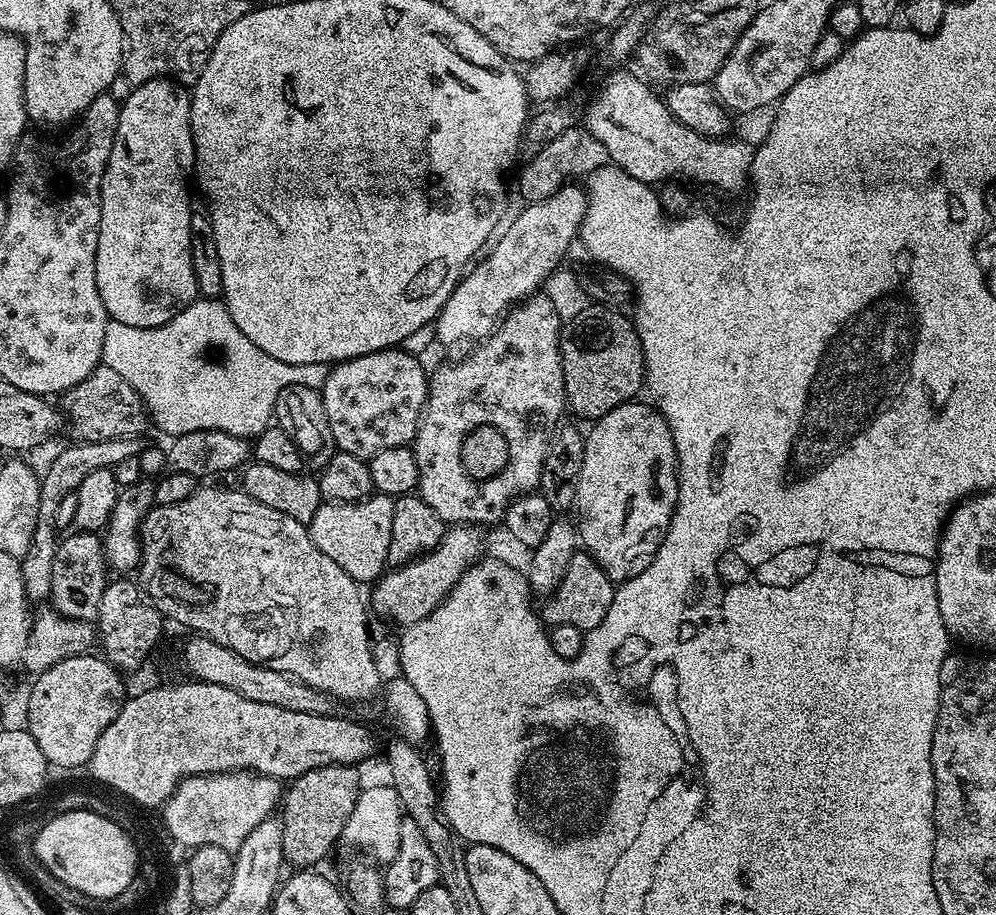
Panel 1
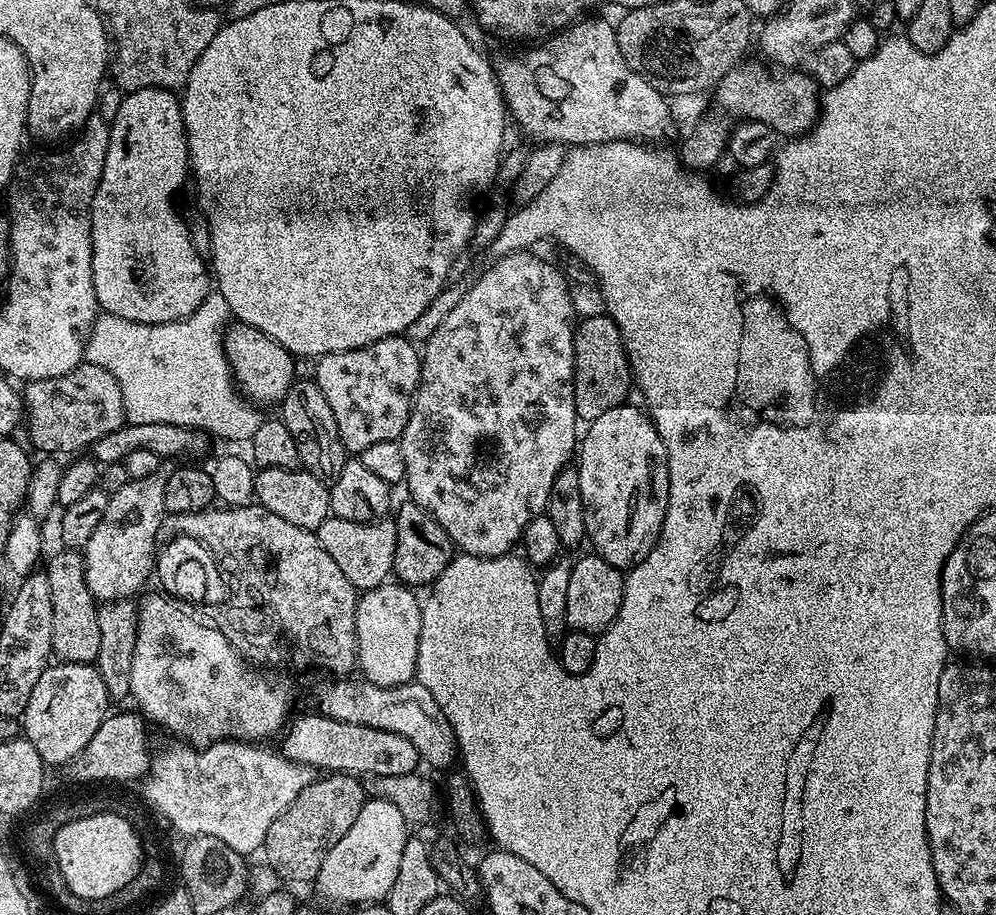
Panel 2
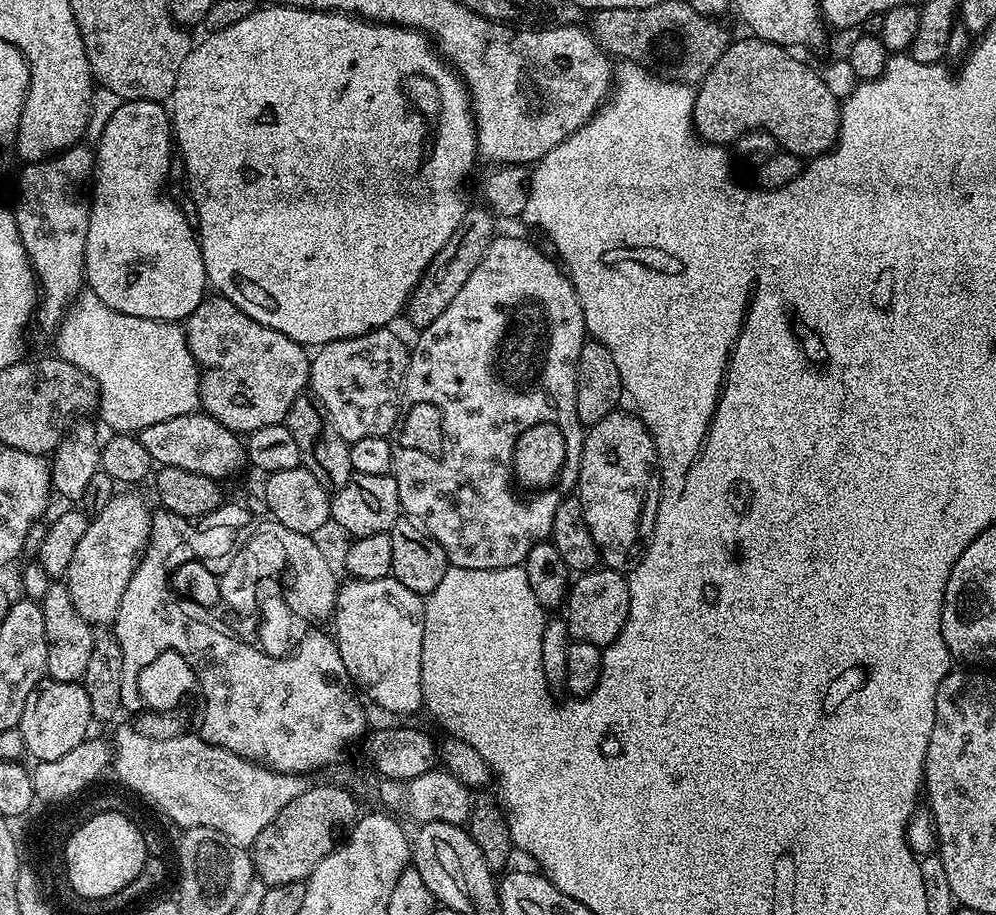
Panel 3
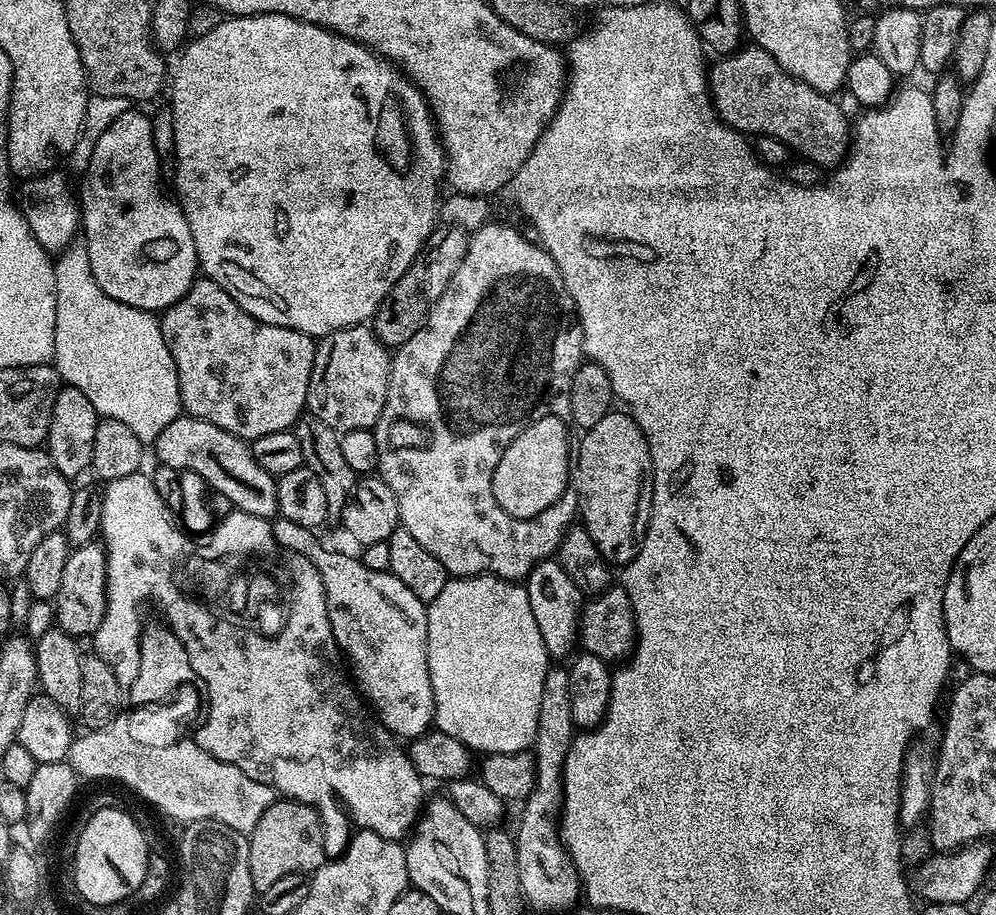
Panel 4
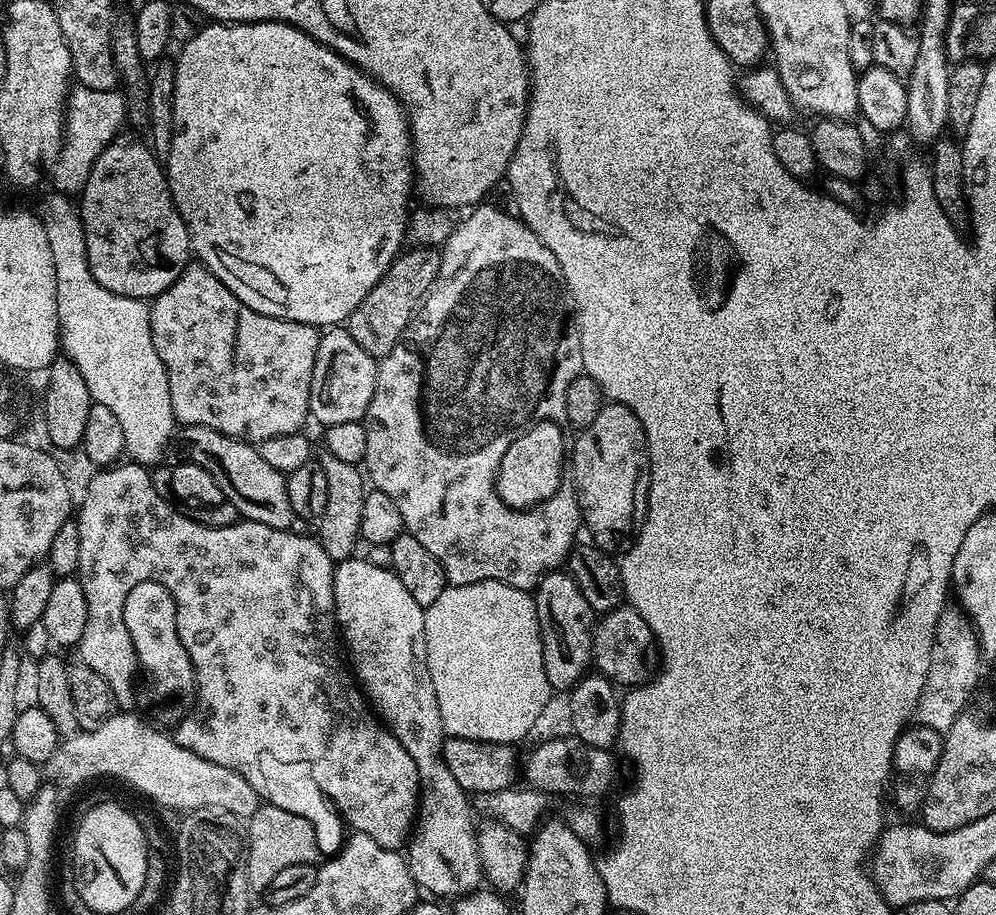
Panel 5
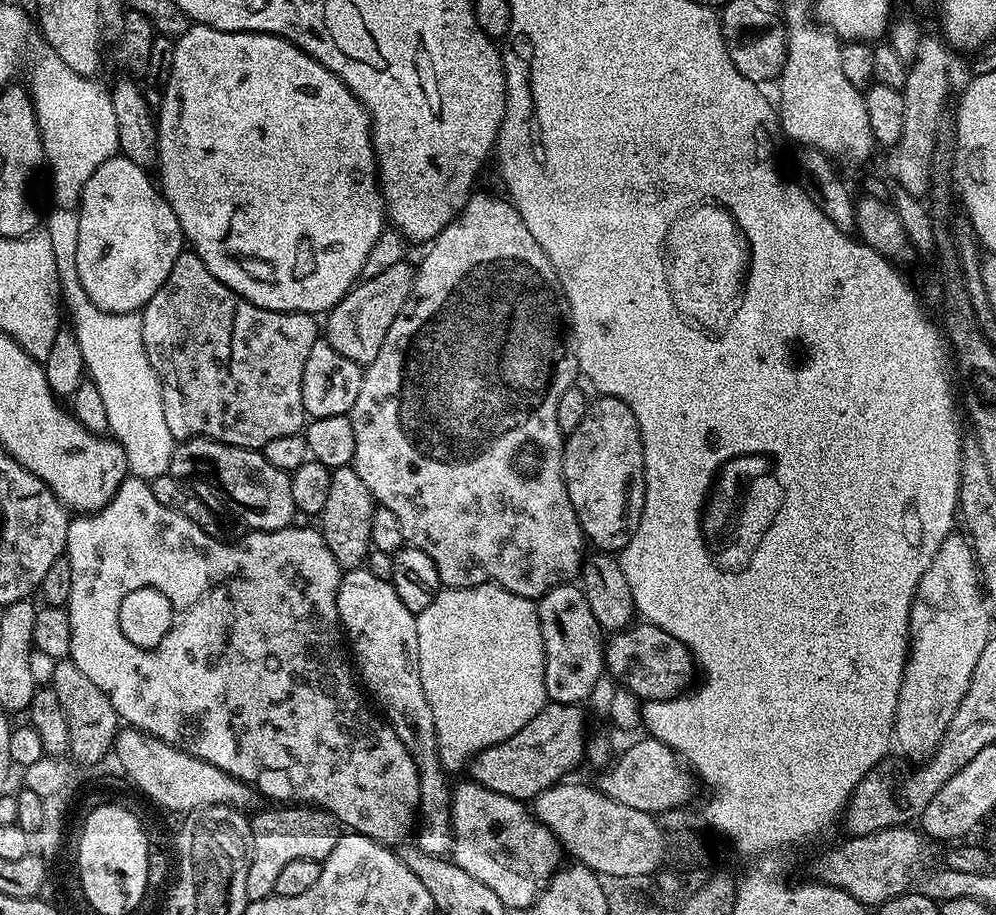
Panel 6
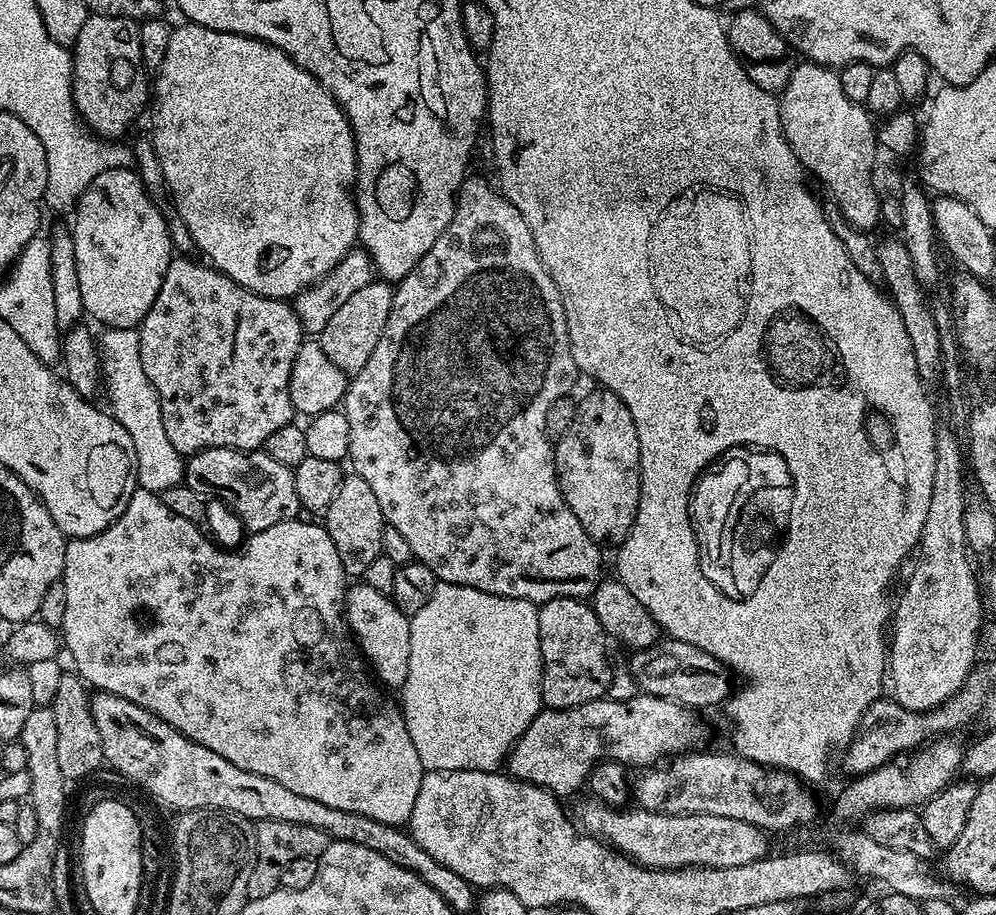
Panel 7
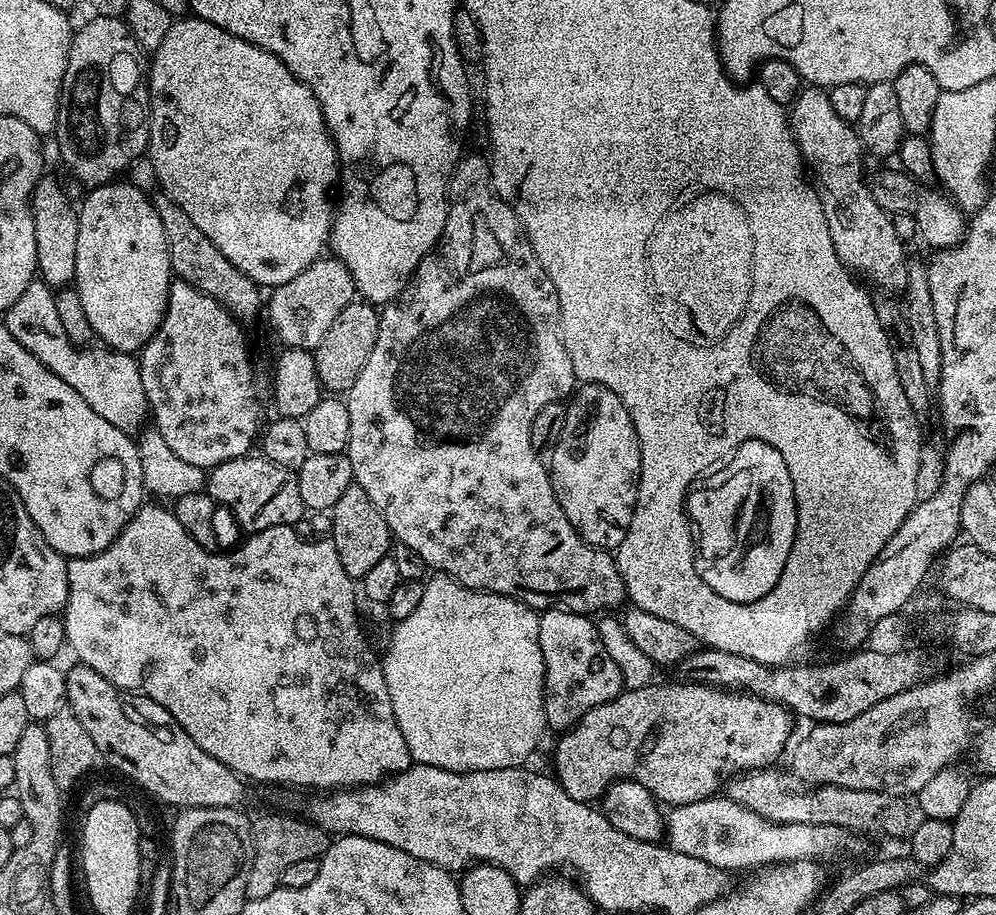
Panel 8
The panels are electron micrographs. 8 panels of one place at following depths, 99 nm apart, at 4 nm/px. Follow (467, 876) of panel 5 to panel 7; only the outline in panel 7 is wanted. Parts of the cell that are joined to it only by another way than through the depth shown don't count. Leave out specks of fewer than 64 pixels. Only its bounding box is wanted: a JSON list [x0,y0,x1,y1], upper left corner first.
[344,582,410,689]

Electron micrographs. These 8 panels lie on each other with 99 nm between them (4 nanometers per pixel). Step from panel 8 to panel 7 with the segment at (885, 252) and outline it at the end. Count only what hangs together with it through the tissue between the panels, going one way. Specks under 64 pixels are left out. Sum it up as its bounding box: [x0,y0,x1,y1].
[778,62,880,230]

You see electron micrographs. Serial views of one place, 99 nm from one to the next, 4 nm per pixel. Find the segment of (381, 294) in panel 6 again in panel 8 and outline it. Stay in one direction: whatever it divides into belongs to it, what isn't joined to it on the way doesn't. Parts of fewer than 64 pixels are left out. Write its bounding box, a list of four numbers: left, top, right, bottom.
[315,302,380,394]

